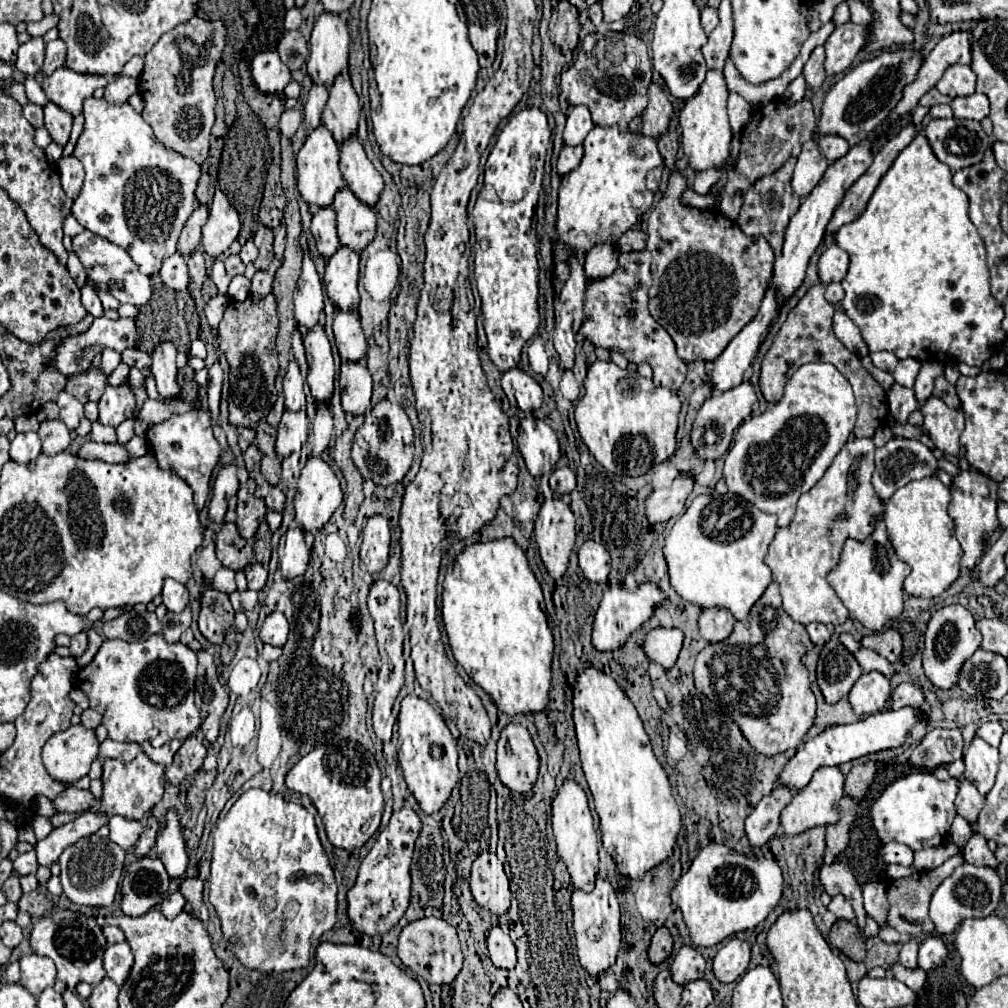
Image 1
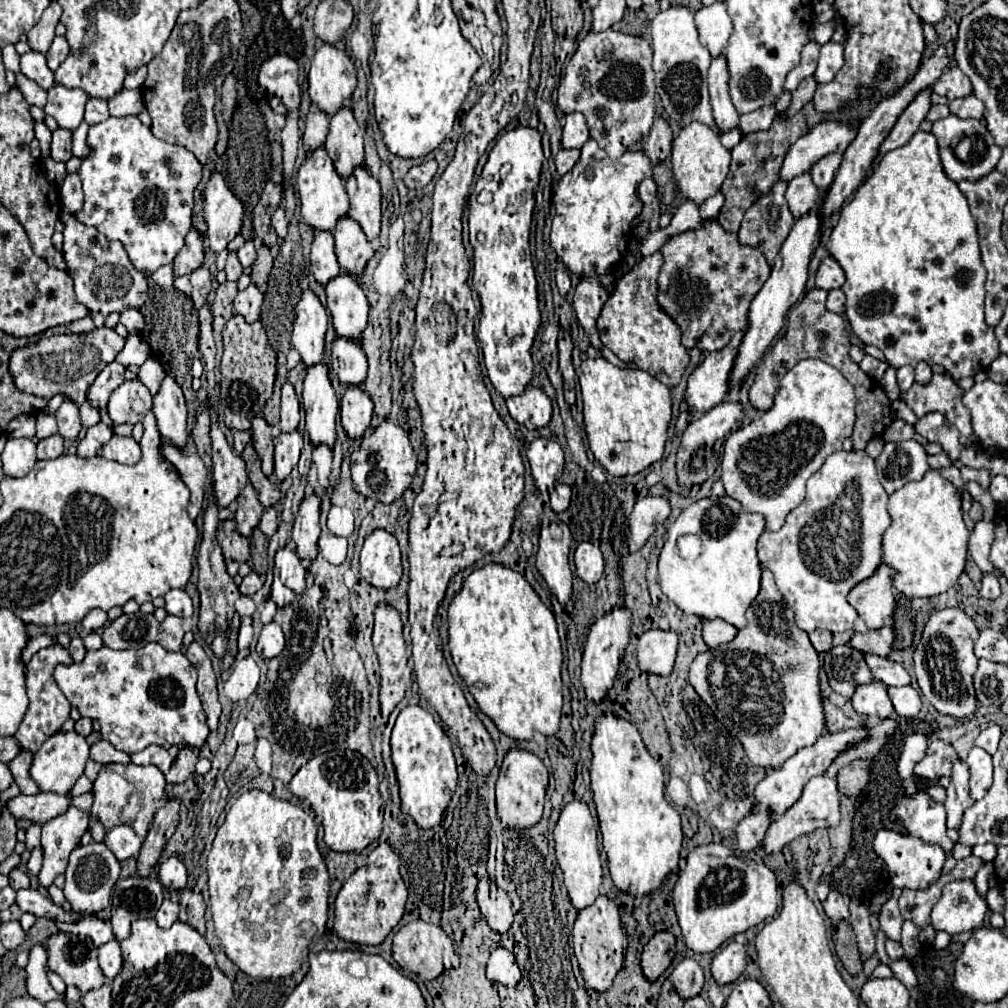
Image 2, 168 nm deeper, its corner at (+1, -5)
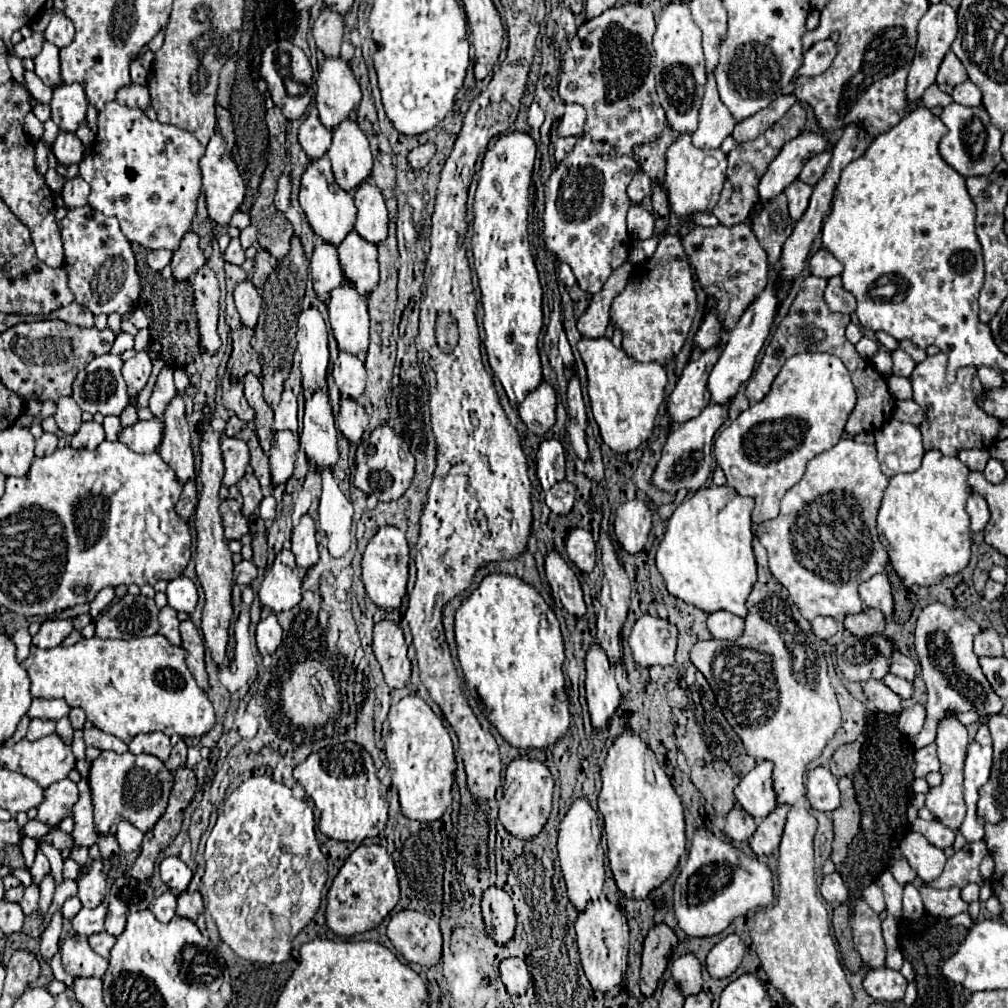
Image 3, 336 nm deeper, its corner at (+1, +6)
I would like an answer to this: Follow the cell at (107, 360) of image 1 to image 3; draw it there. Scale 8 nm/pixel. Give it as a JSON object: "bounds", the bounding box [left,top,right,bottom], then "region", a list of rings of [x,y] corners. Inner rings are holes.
{"bounds":[73,354,129,416],"region":[[[103,354],[103,356],[97,356],[91,364],[87,364],[85,370],[77,374],[73,382],[73,400],[79,404],[81,410],[87,410],[91,414],[101,412],[103,416],[107,414],[119,416],[123,412],[123,408],[129,404],[129,398],[127,398],[125,380],[121,376],[121,366],[123,366],[121,356]]]}

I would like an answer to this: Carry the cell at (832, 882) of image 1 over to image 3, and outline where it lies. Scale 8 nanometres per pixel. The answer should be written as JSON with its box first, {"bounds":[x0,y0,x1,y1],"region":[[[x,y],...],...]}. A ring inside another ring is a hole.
{"bounds":[851,900,885,968],"region":[[[857,900],[851,918],[855,950],[861,954],[869,968],[885,966],[885,942],[881,936],[881,920],[867,906],[865,900]]]}

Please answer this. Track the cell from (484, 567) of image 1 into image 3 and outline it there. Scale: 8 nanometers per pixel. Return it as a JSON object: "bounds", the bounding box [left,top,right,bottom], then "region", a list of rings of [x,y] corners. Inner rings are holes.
{"bounds":[455,574,569,748],"region":[[[487,574],[455,612],[455,642],[457,658],[471,696],[481,702],[485,716],[509,744],[517,748],[547,748],[567,732],[569,708],[561,670],[565,662],[563,636],[559,620],[535,586],[513,574]]]}

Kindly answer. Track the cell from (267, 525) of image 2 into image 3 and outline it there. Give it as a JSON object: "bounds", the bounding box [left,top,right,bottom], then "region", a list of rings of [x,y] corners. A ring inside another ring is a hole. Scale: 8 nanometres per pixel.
{"bounds":[259,496,275,520],"region":[[[265,496],[261,506],[259,506],[259,516],[263,520],[273,520],[275,518],[275,498],[273,496]]]}

